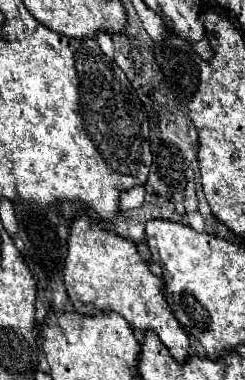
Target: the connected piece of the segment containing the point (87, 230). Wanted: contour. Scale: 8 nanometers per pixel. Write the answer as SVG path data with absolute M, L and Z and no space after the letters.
M77 215L71 225L69 251L65 259L65 287L77 313L91 317L111 311L119 313L131 325L131 329L139 333L157 333L175 361L183 363L191 355L189 337L163 297L163 279L151 273L135 243L101 229L87 215Z

